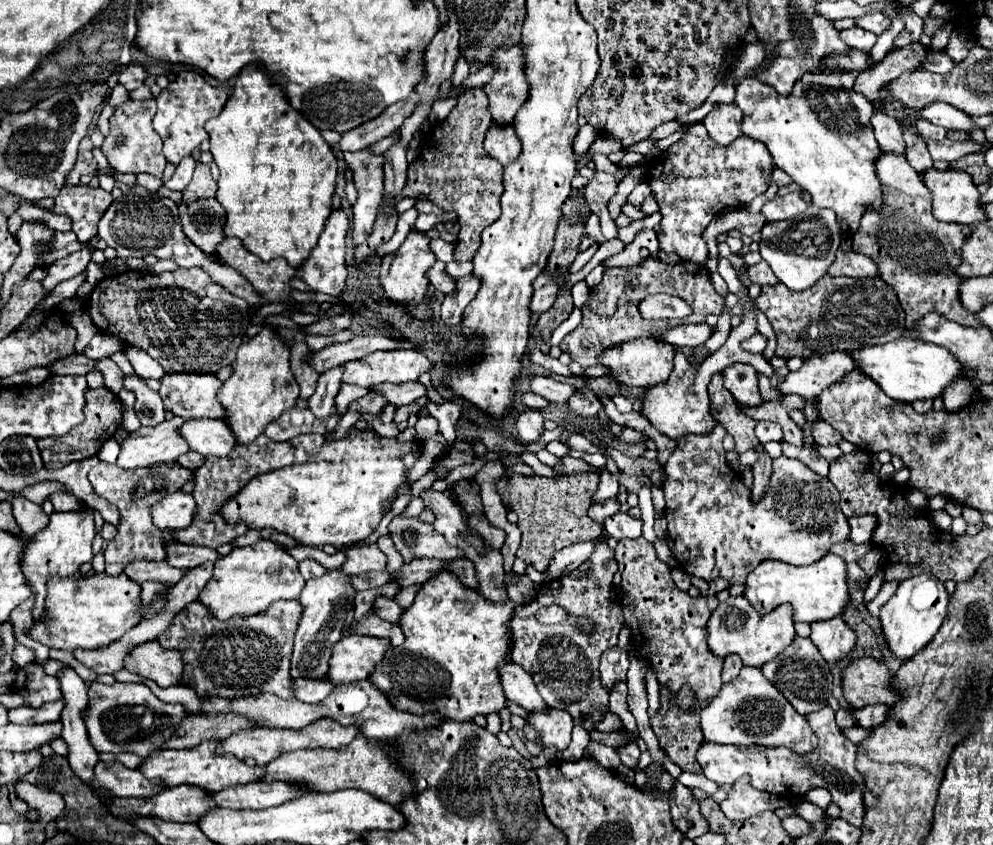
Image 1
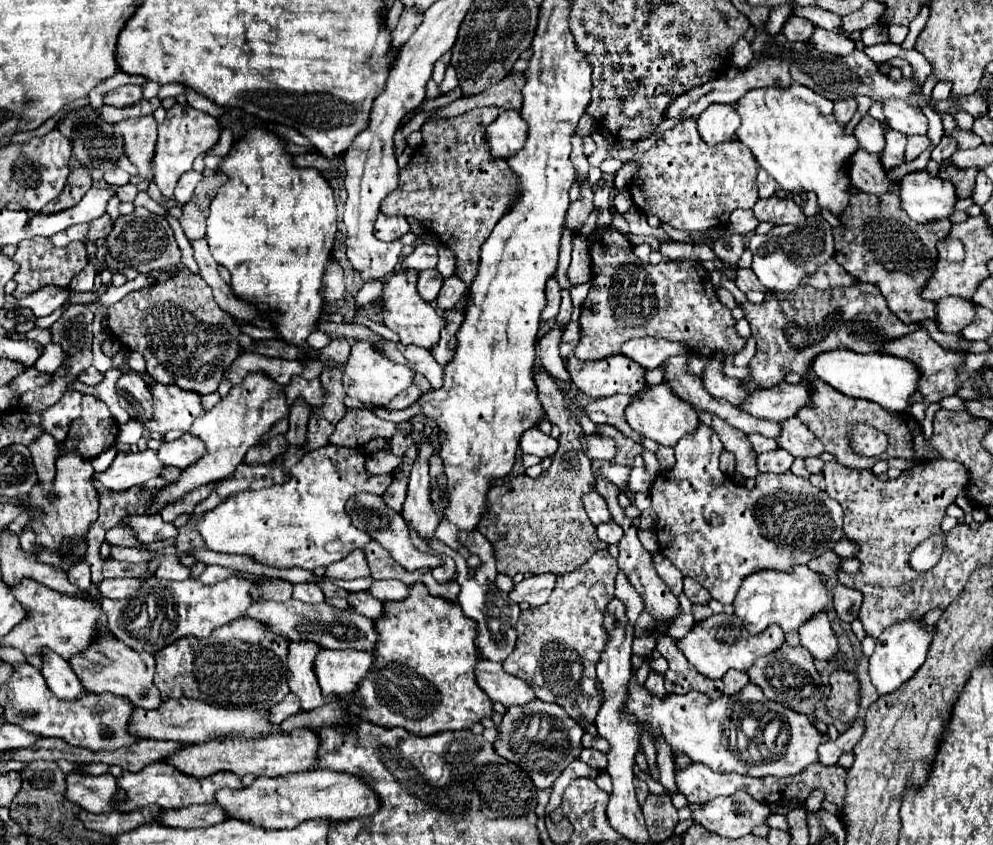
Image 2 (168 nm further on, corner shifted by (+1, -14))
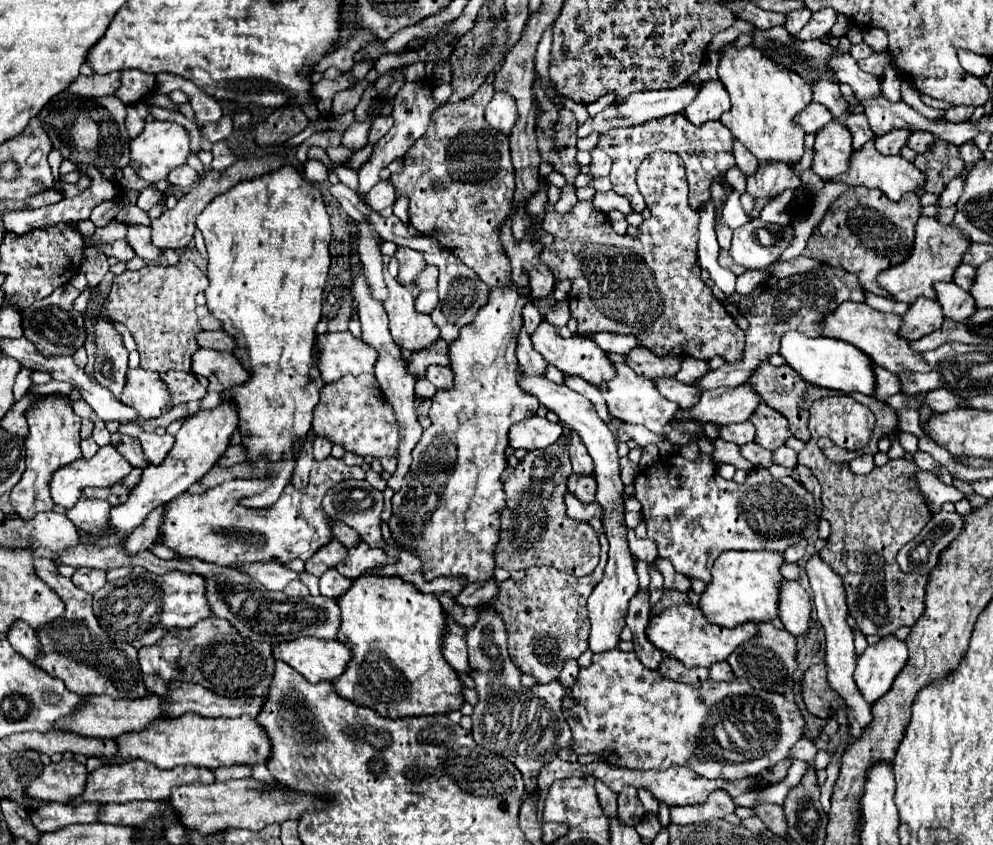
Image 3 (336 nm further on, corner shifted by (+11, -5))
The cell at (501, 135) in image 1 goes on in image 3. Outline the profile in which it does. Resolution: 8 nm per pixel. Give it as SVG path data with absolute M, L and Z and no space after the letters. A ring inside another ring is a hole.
M494 93L492 101L486 107L486 121L492 127L500 129L504 135L510 135L516 117L518 113L514 105L514 97L510 97L508 93Z

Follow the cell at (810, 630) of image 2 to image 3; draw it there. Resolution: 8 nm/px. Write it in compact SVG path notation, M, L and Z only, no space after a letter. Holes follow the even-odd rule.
M784 579L778 597L778 611L784 629L792 635L806 633L810 623L810 609L810 599L802 585L798 581Z

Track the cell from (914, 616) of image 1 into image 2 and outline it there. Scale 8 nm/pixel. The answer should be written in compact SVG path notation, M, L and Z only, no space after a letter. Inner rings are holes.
M908 618L904 622L896 622L880 634L880 640L876 640L874 654L870 656L870 678L872 684L878 688L880 694L890 694L892 690L900 688L908 678L914 676L914 672L924 664L928 646L932 644L932 638L936 634L936 626L926 626L924 618Z

